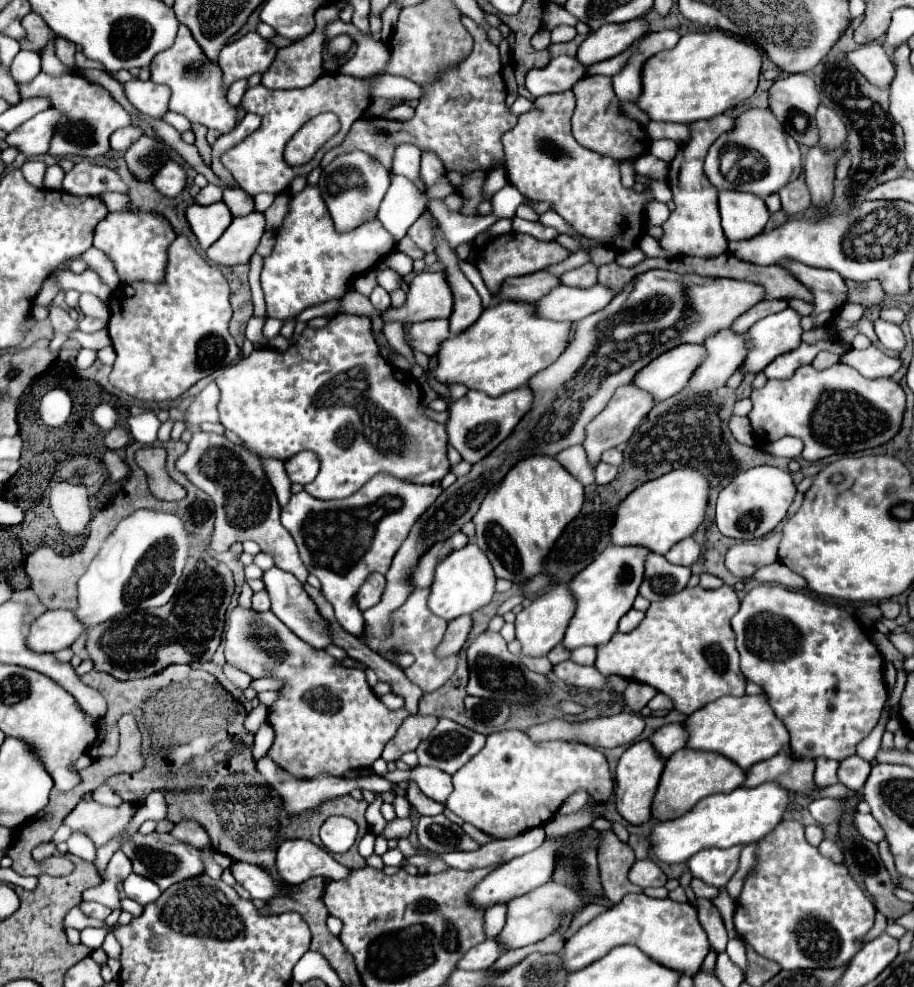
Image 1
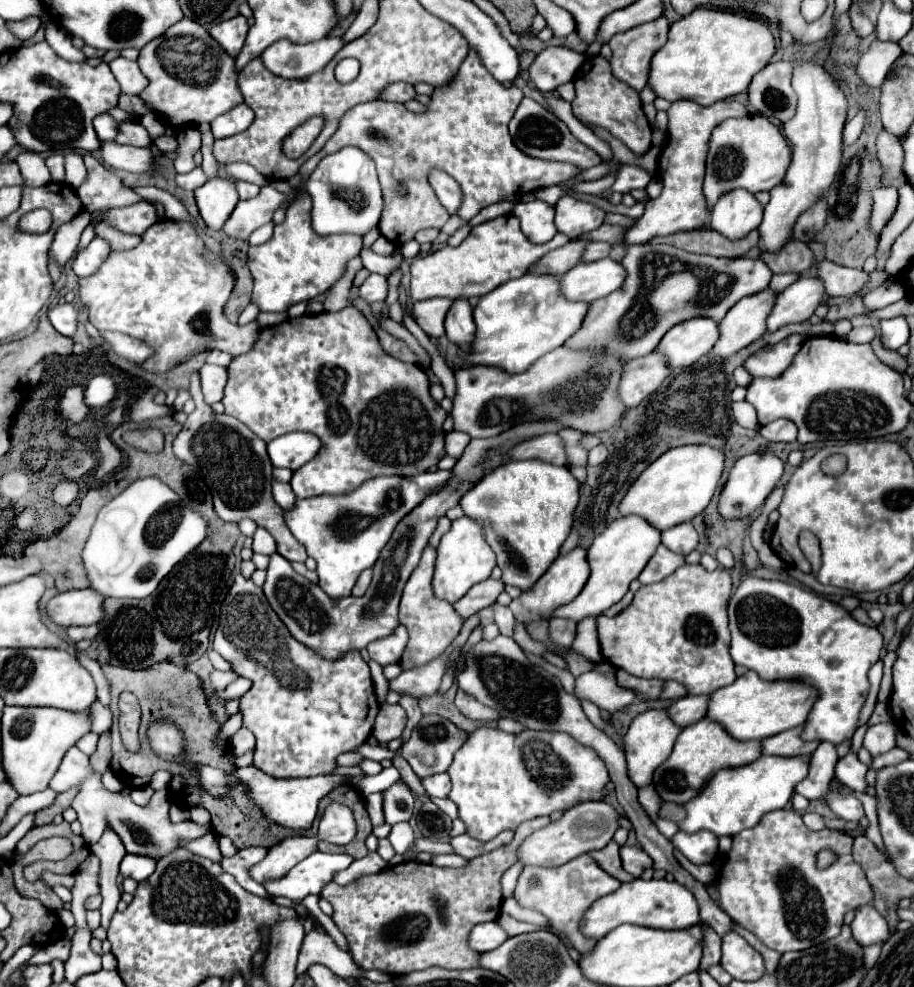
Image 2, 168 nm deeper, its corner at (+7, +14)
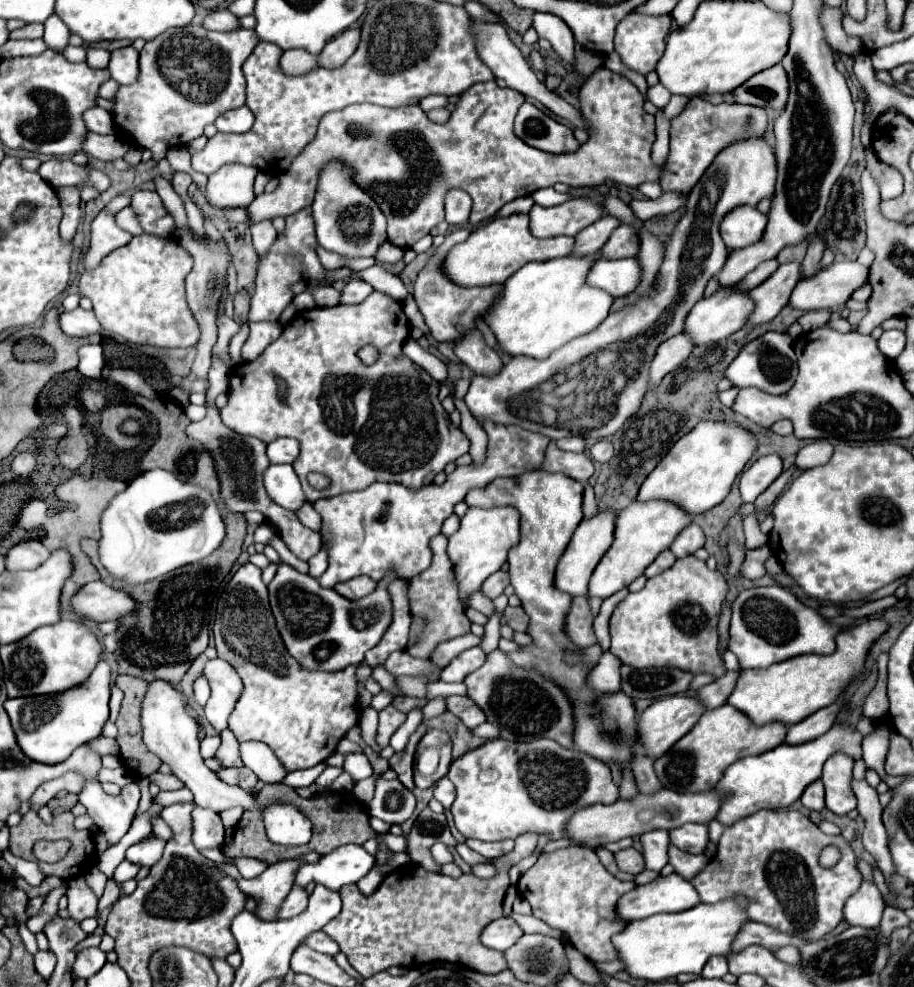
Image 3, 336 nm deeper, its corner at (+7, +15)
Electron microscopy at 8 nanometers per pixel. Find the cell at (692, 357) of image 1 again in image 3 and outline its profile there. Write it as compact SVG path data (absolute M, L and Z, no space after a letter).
M735 286L721 288L715 294L711 294L709 298L703 298L701 302L693 306L693 310L689 312L685 320L685 332L687 336L691 336L693 344L707 344L707 342L723 340L747 324L747 318L753 312L753 308L755 308L755 302L751 300L749 290L739 290Z

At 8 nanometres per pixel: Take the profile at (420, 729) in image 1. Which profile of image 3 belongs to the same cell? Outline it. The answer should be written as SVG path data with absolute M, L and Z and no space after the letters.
M387 706L379 712L379 728L377 728L377 746L385 748L389 744L389 738L395 734L395 730L405 722L405 714L399 712L395 706Z

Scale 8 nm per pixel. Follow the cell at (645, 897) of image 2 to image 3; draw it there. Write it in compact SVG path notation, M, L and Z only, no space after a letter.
M673 872L671 876L659 876L653 882L627 892L623 900L619 900L617 914L625 922L633 922L661 912L681 912L697 904L699 896L693 884Z

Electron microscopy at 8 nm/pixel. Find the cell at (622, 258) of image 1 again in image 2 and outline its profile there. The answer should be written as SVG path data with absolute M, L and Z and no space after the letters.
M675 101L667 111L668 135L665 147L659 157L661 165L661 181L663 193L657 199L649 199L645 203L643 217L623 235L623 243L629 245L643 245L653 237L665 237L679 231L695 231L707 225L711 211L705 205L703 195L703 175L705 175L705 155L711 131L715 125L729 117L743 117L747 107L737 101L717 101L709 107L701 107L693 101Z

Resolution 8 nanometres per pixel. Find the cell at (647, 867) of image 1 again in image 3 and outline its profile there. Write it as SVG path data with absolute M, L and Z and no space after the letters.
M627 848L615 854L615 862L619 866L619 870L629 872L629 874L639 874L645 870L645 862L643 862L643 854L637 852L635 848Z

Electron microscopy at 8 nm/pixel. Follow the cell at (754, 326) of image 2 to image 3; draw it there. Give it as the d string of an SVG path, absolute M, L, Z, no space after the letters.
M787 262L781 264L763 284L753 288L749 294L757 306L749 316L749 324L757 326L773 320L781 312L781 308L789 304L789 296L801 278L801 264Z

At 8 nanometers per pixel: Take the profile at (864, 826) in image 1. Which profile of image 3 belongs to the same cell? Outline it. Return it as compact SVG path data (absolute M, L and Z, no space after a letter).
M835 754L825 762L821 782L825 786L825 802L831 812L845 816L857 808L857 798L851 790L853 778L853 758L845 754Z

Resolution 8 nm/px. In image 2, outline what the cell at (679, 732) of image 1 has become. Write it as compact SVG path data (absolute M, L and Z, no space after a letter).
M687 695L687 697L681 697L677 699L675 703L669 705L667 713L669 713L669 719L677 725L677 727L687 727L687 725L693 725L697 723L699 719L703 719L705 715L705 709L707 709L707 695L705 697L693 697L693 695Z

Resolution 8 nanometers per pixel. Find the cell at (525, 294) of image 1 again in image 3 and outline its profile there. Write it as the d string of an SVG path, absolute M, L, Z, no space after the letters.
M605 214L601 216L593 226L587 226L585 230L581 230L577 236L575 236L575 248L573 248L573 254L577 256L583 256L583 254L593 254L597 250L601 250L605 246L605 242L609 240L611 232L619 226L619 218L611 216L611 214Z

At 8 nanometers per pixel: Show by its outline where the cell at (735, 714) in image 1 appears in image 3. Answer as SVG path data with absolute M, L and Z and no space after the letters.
M867 620L859 626L843 630L835 636L837 650L829 656L819 654L801 654L789 660L777 662L769 668L757 670L743 670L733 694L729 696L727 704L743 710L757 726L767 722L783 722L783 724L797 724L809 714L833 704L845 688L863 674L865 658L875 644L875 640L889 628L883 620Z

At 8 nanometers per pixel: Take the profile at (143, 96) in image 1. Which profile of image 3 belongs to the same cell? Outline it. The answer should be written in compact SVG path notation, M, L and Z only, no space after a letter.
M133 46L113 50L107 70L119 84L133 84L139 76L139 52Z

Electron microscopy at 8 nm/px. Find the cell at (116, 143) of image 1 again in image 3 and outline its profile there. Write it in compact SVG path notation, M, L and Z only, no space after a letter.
M89 108L85 114L83 114L83 120L85 120L85 126L91 130L91 132L97 132L97 134L115 134L115 128L113 128L113 116L103 110L103 108Z

